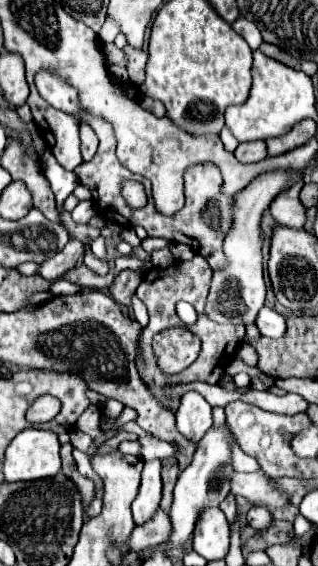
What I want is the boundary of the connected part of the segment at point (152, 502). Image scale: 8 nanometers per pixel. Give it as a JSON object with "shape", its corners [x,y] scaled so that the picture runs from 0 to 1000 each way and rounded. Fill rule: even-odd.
{"shape":[[[462,814],[450,839],[443,839],[443,860],[437,860],[437,875],[425,878],[425,885],[412,889],[418,899],[418,920],[431,928],[456,924],[481,903],[500,896],[506,885],[506,814]]]}

